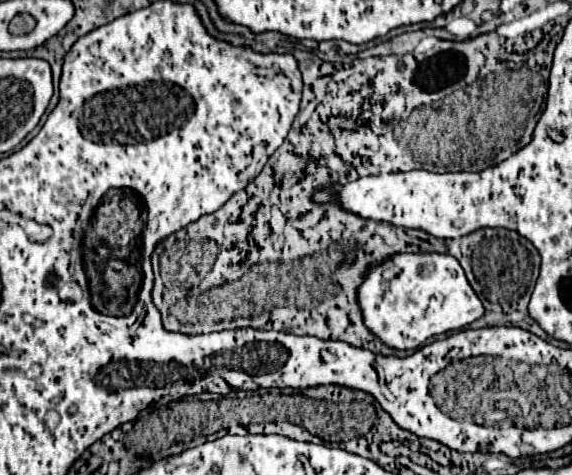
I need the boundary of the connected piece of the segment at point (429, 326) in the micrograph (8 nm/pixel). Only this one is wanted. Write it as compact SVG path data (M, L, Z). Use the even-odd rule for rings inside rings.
M396 254L394 258L372 268L366 282L358 290L358 300L360 300L360 308L362 308L366 326L384 344L388 344L390 348L396 348L396 350L416 350L430 336L444 334L448 330L460 330L484 314L484 306L482 306L480 298L476 296L476 292L470 288L462 266L458 264L456 258L452 258L448 254ZM428 266L432 266L432 272L426 272ZM362 290L370 290L374 294L382 292L382 296L378 296L376 300L374 298L360 300Z

